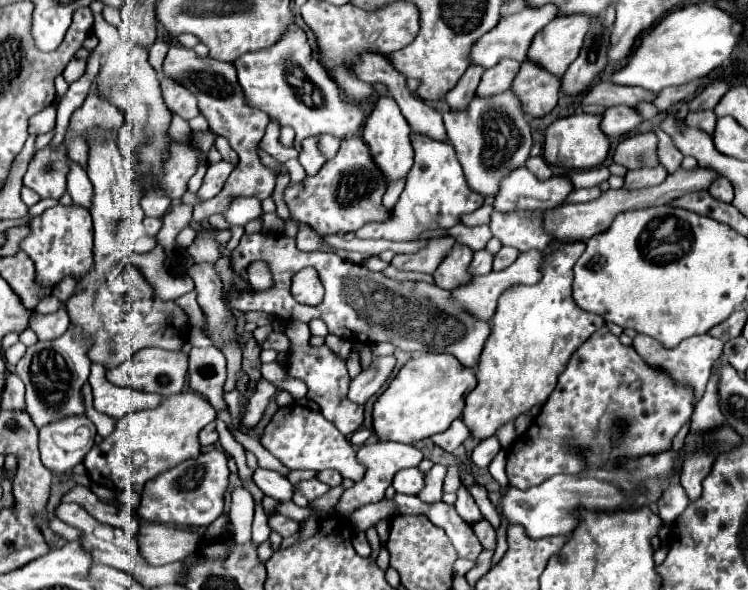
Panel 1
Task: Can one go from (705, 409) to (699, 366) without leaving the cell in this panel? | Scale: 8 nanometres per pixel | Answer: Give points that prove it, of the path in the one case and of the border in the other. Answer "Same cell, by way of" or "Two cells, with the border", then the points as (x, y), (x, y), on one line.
Two cells, with the border (696, 401), (700, 400), (704, 394), (714, 363), (722, 358)

